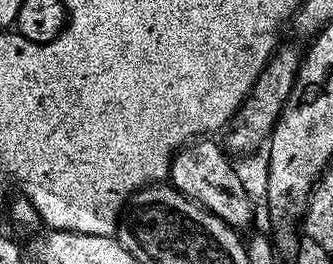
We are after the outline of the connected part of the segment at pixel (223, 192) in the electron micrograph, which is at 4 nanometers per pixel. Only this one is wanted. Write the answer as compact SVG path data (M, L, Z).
M199 138L194 142L182 147L174 156L171 157L171 171L169 173L170 187L175 188L187 200L194 200L200 204L206 212L212 212L218 220L225 222L228 227L242 230L243 227L252 223L252 205L251 200L247 197L245 187L242 186L241 180L236 172L236 165L227 161L222 150L214 144L214 139Z

